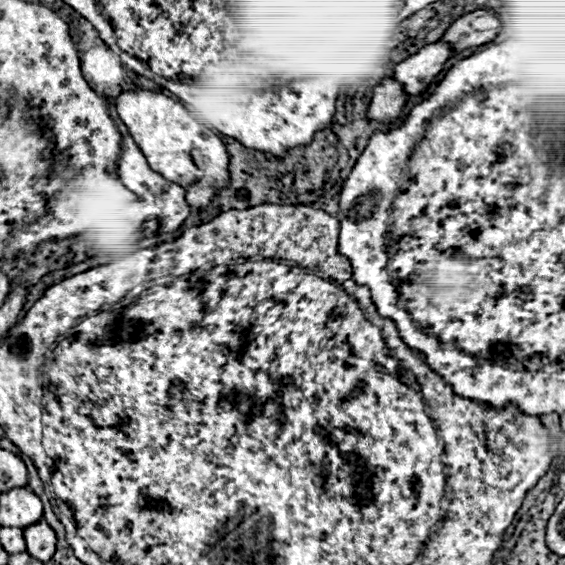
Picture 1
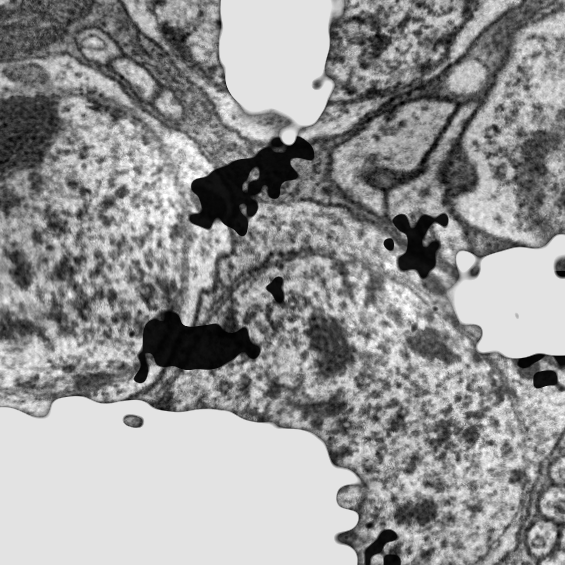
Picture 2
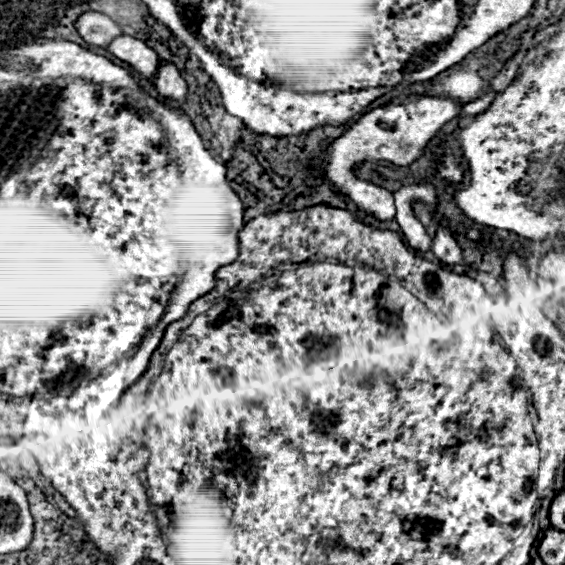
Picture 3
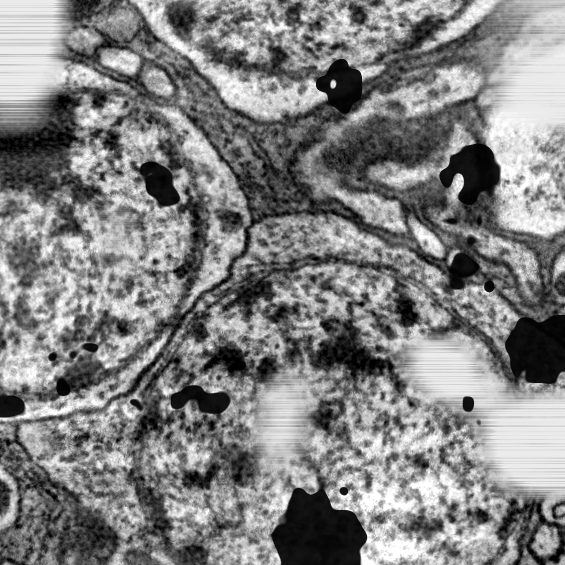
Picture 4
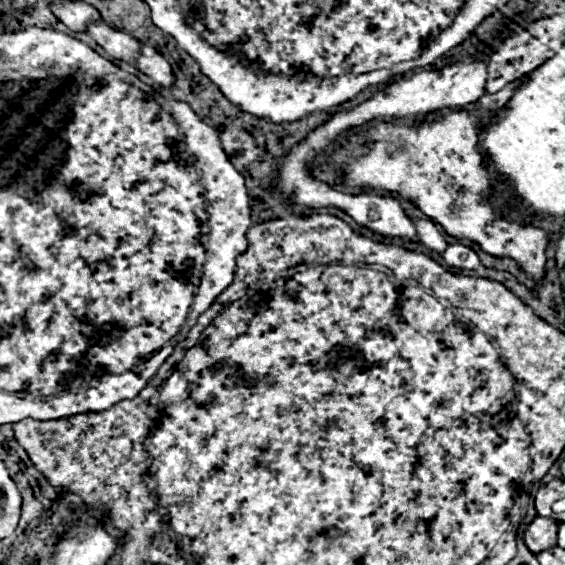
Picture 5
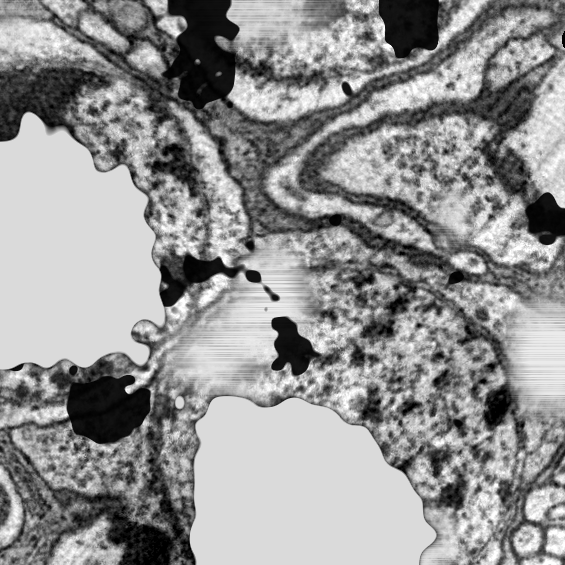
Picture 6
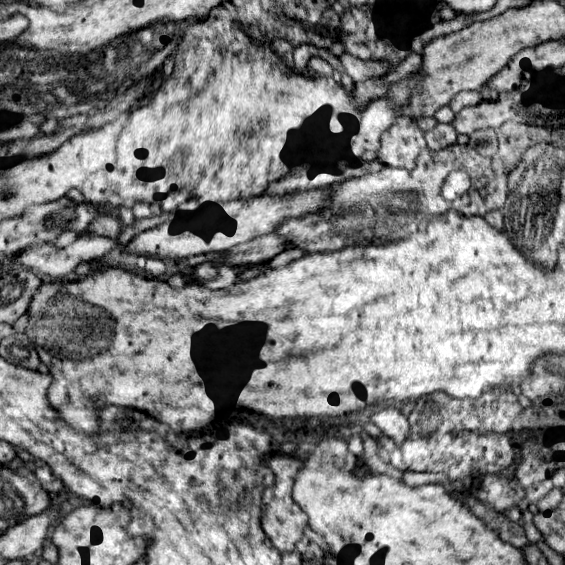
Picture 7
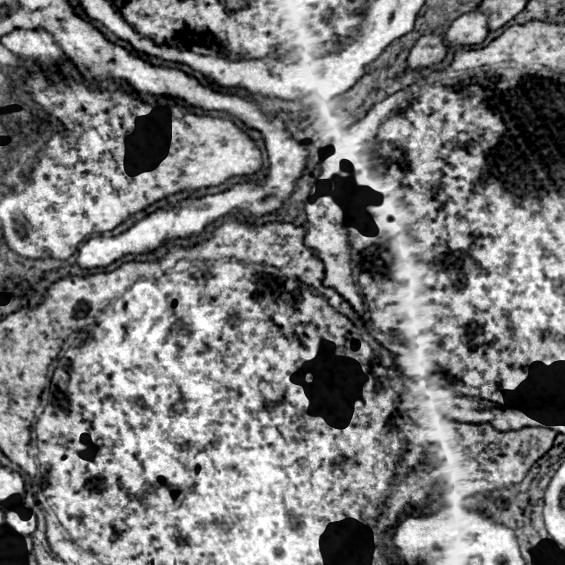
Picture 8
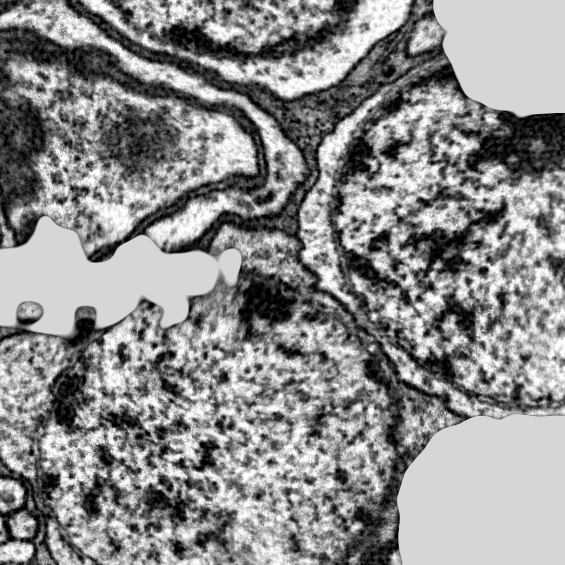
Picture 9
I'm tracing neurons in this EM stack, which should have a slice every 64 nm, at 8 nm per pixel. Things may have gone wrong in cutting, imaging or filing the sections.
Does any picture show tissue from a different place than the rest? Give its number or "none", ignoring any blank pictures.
7

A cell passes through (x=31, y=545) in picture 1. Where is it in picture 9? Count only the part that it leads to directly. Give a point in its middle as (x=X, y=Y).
(x=21, y=525)

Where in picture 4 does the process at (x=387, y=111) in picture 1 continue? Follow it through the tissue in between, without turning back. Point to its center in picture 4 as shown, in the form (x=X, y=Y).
(x=156, y=81)

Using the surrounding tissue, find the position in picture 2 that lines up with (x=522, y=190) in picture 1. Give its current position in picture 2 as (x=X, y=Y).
(x=56, y=177)

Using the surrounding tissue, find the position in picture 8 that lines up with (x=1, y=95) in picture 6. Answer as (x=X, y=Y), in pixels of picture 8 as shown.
(x=562, y=107)

